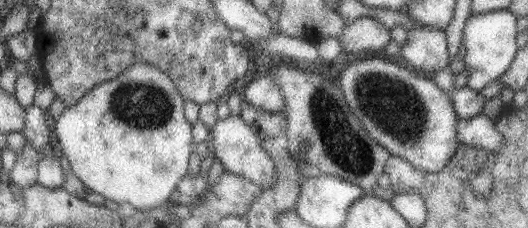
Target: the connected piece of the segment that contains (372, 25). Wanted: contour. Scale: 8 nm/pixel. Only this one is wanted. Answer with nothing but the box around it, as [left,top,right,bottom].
[340,16,391,53]

